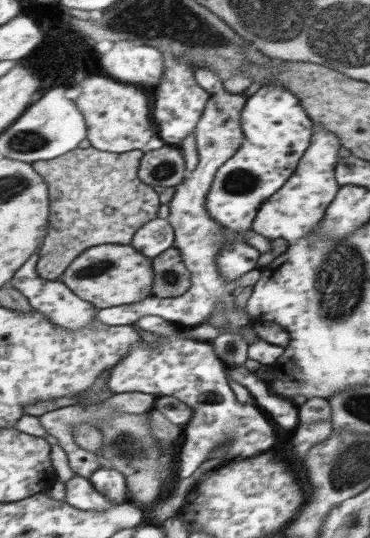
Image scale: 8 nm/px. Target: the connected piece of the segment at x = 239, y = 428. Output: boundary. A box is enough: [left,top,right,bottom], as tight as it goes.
[109,316,274,478]

